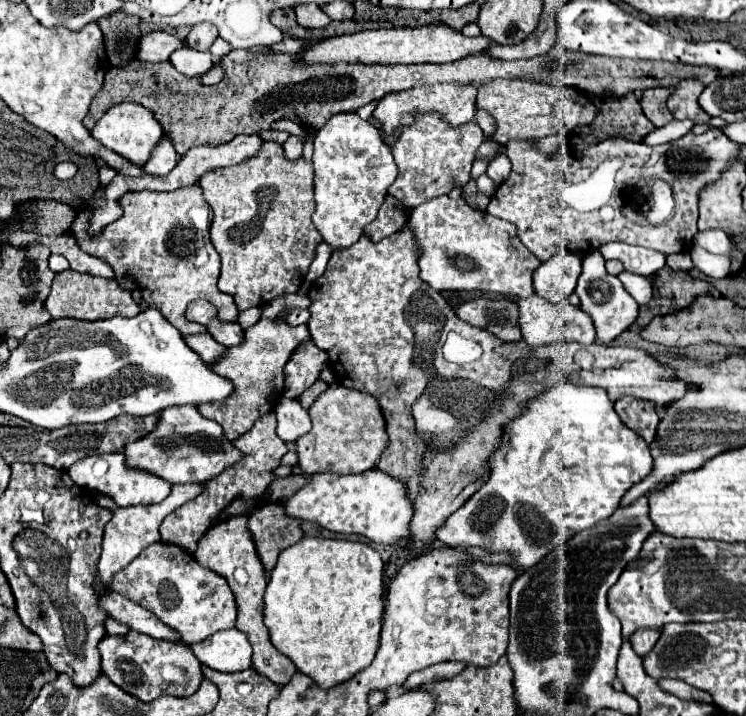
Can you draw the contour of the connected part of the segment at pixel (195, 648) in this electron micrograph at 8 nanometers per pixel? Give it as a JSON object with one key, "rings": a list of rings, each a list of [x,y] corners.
{"rings":[[[238,629],[218,631],[216,635],[210,635],[210,639],[188,647],[204,665],[222,673],[236,673],[252,667],[252,647]]]}

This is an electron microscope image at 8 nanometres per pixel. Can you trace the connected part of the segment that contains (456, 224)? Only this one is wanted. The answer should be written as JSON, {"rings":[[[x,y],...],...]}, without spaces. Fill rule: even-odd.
{"rings":[[[434,197],[414,207],[408,227],[418,243],[420,279],[436,291],[488,291],[506,297],[534,295],[532,273],[540,261],[522,245],[516,227],[508,221],[476,211],[464,199]]]}

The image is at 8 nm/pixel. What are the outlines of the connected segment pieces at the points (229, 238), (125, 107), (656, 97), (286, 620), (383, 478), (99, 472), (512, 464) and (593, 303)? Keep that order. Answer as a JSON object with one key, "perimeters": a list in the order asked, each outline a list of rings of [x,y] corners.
{"perimeters":[[[[264,141],[254,157],[202,175],[200,187],[214,211],[210,239],[222,257],[218,289],[222,293],[232,293],[240,311],[248,307],[262,307],[280,295],[296,293],[308,273],[310,263],[314,261],[316,247],[322,243],[322,237],[312,223],[312,213],[316,207],[312,163],[304,157],[290,161],[278,141]]],[[[118,103],[110,107],[110,111],[102,115],[102,119],[98,119],[98,125],[92,127],[90,133],[106,149],[120,153],[122,157],[126,157],[136,165],[144,165],[150,159],[150,153],[156,147],[158,139],[162,137],[162,127],[150,109],[136,103]]],[[[654,87],[654,89],[646,89],[642,93],[642,111],[644,115],[656,125],[656,127],[664,127],[666,123],[670,123],[674,117],[670,115],[668,107],[666,107],[666,99],[670,95],[670,89],[666,87]]],[[[302,537],[296,545],[284,549],[280,553],[280,559],[274,567],[274,571],[270,573],[270,581],[266,587],[266,595],[264,595],[264,625],[268,627],[270,633],[270,641],[272,645],[286,655],[300,673],[308,675],[310,679],[314,679],[314,683],[322,689],[330,689],[336,687],[344,681],[348,681],[350,677],[354,677],[358,671],[362,671],[364,667],[368,667],[368,663],[374,659],[378,645],[380,645],[380,627],[382,627],[382,613],[384,613],[384,563],[380,559],[380,555],[370,547],[370,545],[362,545],[358,541],[340,541],[340,539],[322,539],[322,537]]],[[[376,467],[360,475],[310,475],[306,487],[296,491],[296,495],[290,499],[282,499],[282,507],[286,515],[294,519],[318,523],[320,527],[334,533],[362,535],[380,545],[394,545],[398,541],[412,539],[410,519],[414,515],[414,507],[408,499],[406,483]]],[[[102,453],[102,455],[92,455],[86,459],[76,461],[68,469],[72,481],[80,487],[86,487],[88,491],[100,491],[106,495],[112,495],[116,505],[148,505],[148,503],[158,503],[166,495],[170,495],[170,483],[158,481],[154,475],[146,475],[146,471],[130,471],[126,467],[124,455],[122,453]]],[[[560,381],[530,399],[520,415],[504,425],[500,447],[488,457],[488,469],[488,481],[438,527],[436,539],[464,547],[486,547],[492,553],[510,551],[520,569],[526,569],[578,531],[608,519],[626,491],[650,473],[652,455],[648,443],[618,419],[614,403],[602,387]]],[[[594,251],[584,257],[582,275],[578,277],[578,297],[580,297],[580,309],[584,313],[588,313],[594,321],[600,343],[614,341],[638,317],[638,303],[634,303],[634,297],[628,295],[628,291],[622,287],[622,283],[606,271],[604,257],[600,255],[600,251]]]]}

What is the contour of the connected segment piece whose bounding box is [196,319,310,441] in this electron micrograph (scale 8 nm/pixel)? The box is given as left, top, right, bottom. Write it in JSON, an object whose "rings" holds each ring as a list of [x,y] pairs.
{"rings":[[[260,319],[254,327],[246,329],[246,339],[238,347],[228,347],[226,355],[218,363],[210,363],[216,375],[222,375],[234,383],[234,395],[226,403],[202,403],[196,409],[206,417],[222,425],[226,439],[236,439],[246,433],[254,421],[272,411],[284,393],[284,365],[292,357],[294,349],[310,337],[306,325],[290,327],[278,319]]]}

